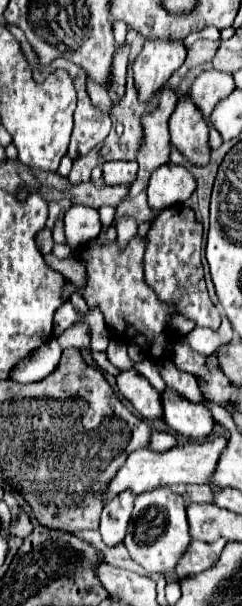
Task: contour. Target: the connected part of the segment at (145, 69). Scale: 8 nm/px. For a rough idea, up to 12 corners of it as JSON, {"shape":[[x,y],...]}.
{"shape":[[146,40],[134,60],[140,100],[184,64],[184,42]]}

